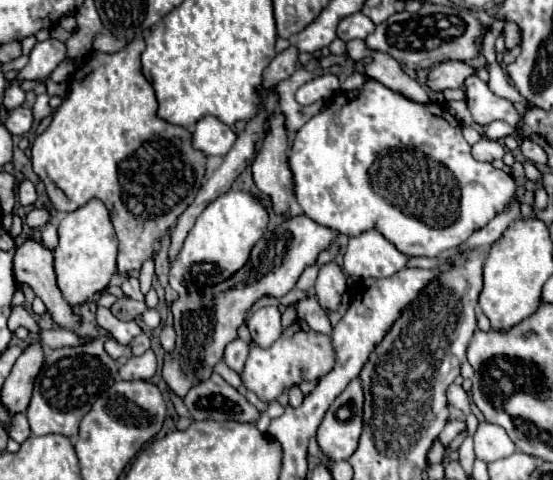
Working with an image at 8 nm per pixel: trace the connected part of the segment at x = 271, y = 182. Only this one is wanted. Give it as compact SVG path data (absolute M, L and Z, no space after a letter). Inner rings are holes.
M275 113L269 121L269 133L263 139L261 151L253 161L253 179L261 193L267 193L273 201L275 213L289 211L289 199L293 195L291 171L287 165L287 133L283 115Z

